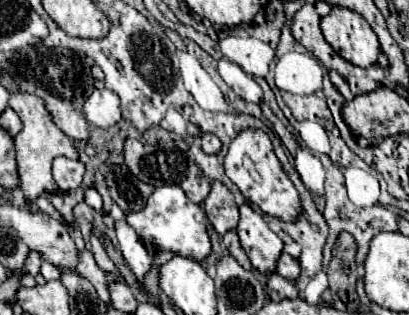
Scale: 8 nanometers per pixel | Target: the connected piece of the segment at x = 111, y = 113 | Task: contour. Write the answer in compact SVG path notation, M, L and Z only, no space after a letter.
M107 88L93 90L93 94L85 100L83 112L85 112L85 118L89 120L91 126L111 128L117 122L121 122L119 96L115 96L115 92L107 90Z

